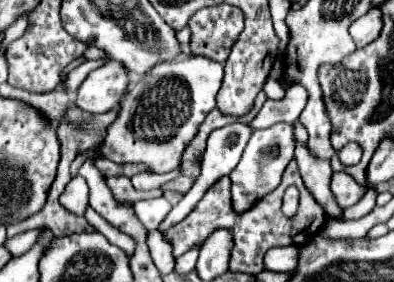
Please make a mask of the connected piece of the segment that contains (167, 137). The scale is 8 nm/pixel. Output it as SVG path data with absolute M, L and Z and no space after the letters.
M206 57L156 65L124 97L118 119L108 127L102 153L112 153L114 163L144 163L154 173L168 173L180 167L188 143L196 137L204 117L216 107L222 75L224 65Z

